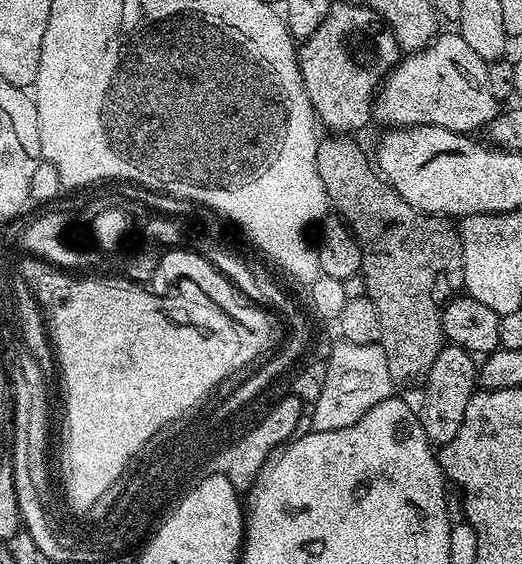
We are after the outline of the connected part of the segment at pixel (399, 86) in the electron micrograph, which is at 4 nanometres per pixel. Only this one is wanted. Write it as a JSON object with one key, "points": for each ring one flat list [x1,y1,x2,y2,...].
{"points":[[457,31,443,32,434,38,426,49,403,56,398,64,386,74,375,98,372,117,382,127,409,127,412,125,435,125,454,129,457,133,473,134,473,129,485,130,498,116,500,103,488,87,489,64,464,43]]}

